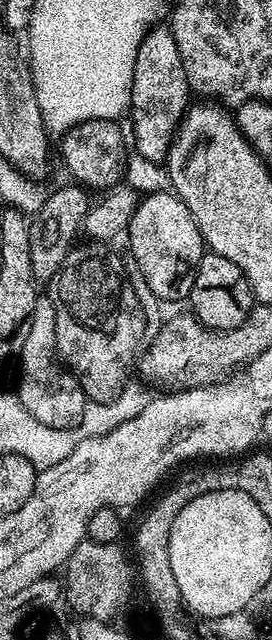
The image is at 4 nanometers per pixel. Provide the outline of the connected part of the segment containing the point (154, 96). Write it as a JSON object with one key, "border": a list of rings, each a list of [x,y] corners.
{"border":[[[155,25],[150,28],[144,41],[140,41],[140,49],[136,53],[132,89],[130,90],[128,119],[134,122],[132,143],[133,146],[135,143],[140,158],[147,159],[150,163],[158,163],[158,165],[165,164],[174,135],[178,131],[178,124],[182,122],[182,117],[186,114],[191,103],[192,92],[188,85],[188,77],[184,73],[184,61],[180,55],[180,49],[176,47],[174,34],[170,31],[169,26]]]}

